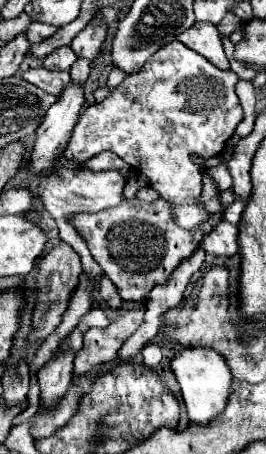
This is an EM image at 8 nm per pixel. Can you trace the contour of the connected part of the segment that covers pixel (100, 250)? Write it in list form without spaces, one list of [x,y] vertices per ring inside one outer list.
[[[204,175],[204,195],[200,203],[208,209],[210,217],[206,223],[190,229],[178,227],[172,219],[172,205],[164,199],[154,203],[146,203],[134,199],[134,215],[76,215],[72,223],[76,225],[78,233],[88,243],[88,249],[102,271],[112,279],[118,287],[118,293],[124,301],[140,303],[146,301],[148,293],[154,285],[162,285],[168,281],[170,273],[190,257],[202,243],[202,239],[218,225],[220,221],[220,201],[218,189],[214,181]]]

